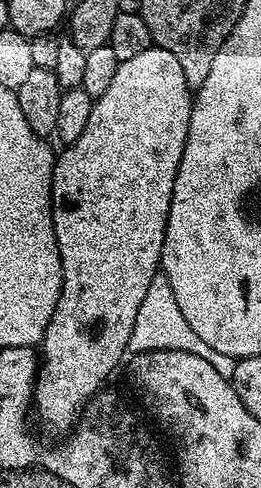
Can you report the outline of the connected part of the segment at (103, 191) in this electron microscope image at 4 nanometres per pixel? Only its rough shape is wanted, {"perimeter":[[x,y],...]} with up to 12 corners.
{"perimeter":[[122,60],[53,161],[61,293],[35,416],[77,427],[129,352],[194,93]]}

